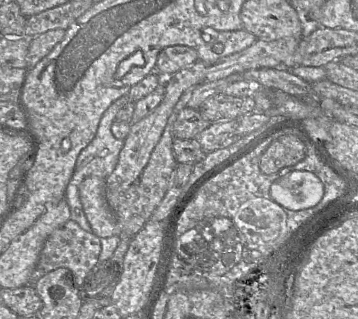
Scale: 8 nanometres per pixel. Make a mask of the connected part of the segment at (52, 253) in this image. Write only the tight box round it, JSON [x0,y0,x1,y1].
[28,220,100,290]

